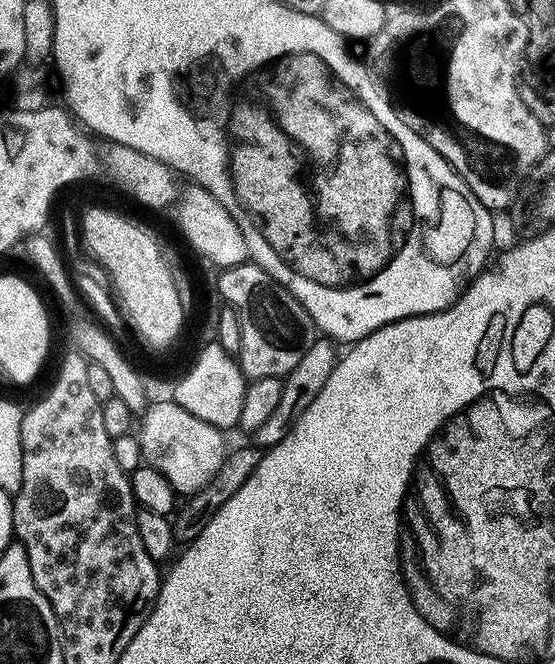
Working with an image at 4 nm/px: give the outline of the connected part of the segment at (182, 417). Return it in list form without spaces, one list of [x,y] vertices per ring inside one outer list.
[[[170,398],[149,403],[140,419],[136,435],[145,465],[163,474],[179,495],[189,496],[205,488],[228,453],[223,431],[194,417]]]

